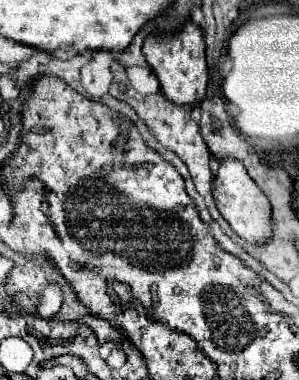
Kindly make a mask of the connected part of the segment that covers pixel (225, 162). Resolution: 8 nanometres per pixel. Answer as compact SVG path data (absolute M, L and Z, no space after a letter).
M237 158L219 160L219 170L213 180L213 198L221 216L229 222L229 226L247 242L261 244L271 236L271 204L267 196L257 188L253 178L249 178L245 166L237 162Z

